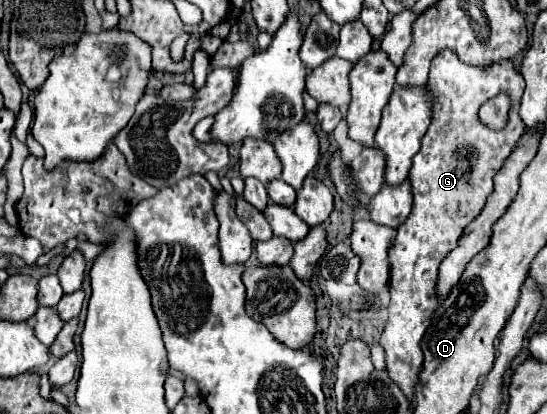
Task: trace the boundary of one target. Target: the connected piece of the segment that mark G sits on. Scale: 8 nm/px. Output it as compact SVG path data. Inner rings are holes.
M444 48L432 58L426 88L432 96L432 120L408 174L414 196L412 212L404 224L398 226L396 240L388 252L392 266L392 300L388 304L386 328L380 338L380 344L386 350L386 370L410 398L414 398L414 380L418 380L422 368L422 350L418 348L418 342L438 306L434 292L438 264L458 244L464 228L482 212L486 198L492 192L492 178L512 154L524 132L518 116L524 78L510 60L498 60L490 64L490 68L470 66ZM500 92L506 92L510 98L508 122L502 130L490 130L478 120L478 110L486 100Z

